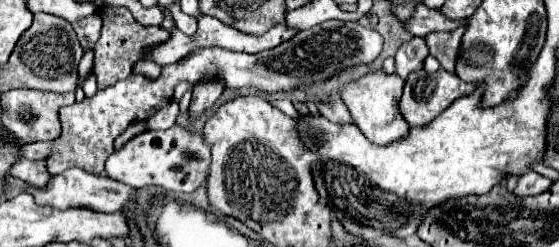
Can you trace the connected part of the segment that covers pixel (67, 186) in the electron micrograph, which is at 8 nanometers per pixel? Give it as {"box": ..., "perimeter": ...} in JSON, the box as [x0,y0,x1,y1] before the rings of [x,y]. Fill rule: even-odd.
{"box":[26,168,132,212],"perimeter":[[[70,168],[70,170],[64,170],[62,174],[52,176],[52,180],[48,180],[48,184],[44,188],[28,186],[26,192],[32,194],[36,204],[44,204],[50,208],[64,210],[64,208],[80,206],[80,208],[92,208],[94,212],[118,212],[122,208],[122,204],[130,200],[132,188],[128,188],[128,186],[124,186],[112,178],[94,176],[94,174],[88,174],[80,168]]]}

